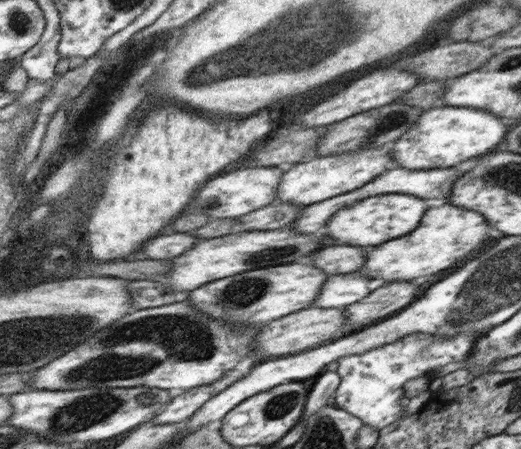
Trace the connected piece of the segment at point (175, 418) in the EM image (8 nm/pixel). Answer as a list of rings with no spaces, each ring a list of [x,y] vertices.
[[[236,370],[225,372],[220,380],[211,384],[203,384],[201,387],[188,388],[182,394],[169,398],[166,408],[157,414],[149,424],[173,424],[181,423],[189,419],[195,413],[201,404],[208,398],[211,398],[217,392],[225,390],[227,386],[239,380],[243,375]]]

